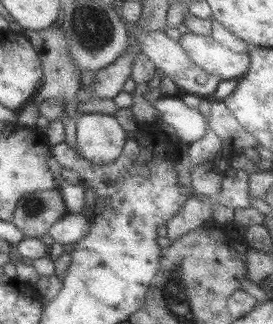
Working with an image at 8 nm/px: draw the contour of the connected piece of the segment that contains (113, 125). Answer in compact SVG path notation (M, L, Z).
M93 113L77 115L74 119L76 153L96 166L113 163L122 152L127 137L116 118Z

